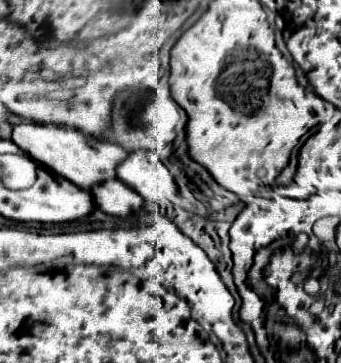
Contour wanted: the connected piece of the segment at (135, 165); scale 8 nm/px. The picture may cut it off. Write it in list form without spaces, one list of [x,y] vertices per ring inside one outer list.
[[[151,150],[129,152],[127,158],[117,164],[117,178],[139,192],[139,196],[147,202],[171,198],[165,196],[165,190],[173,190],[173,176]]]

